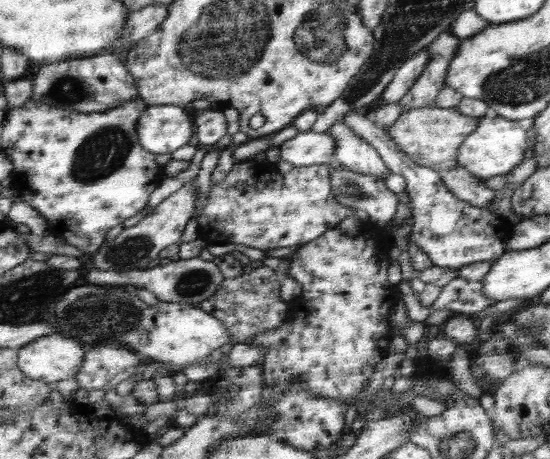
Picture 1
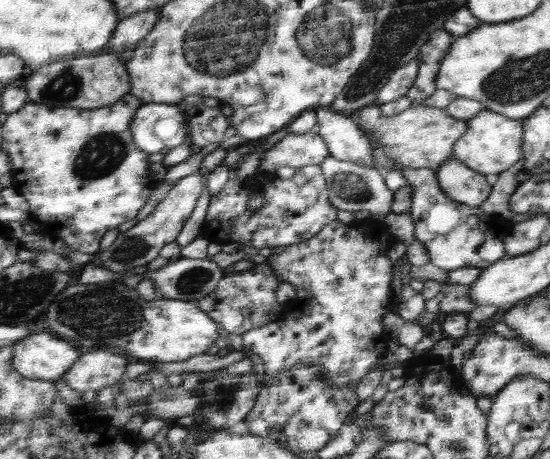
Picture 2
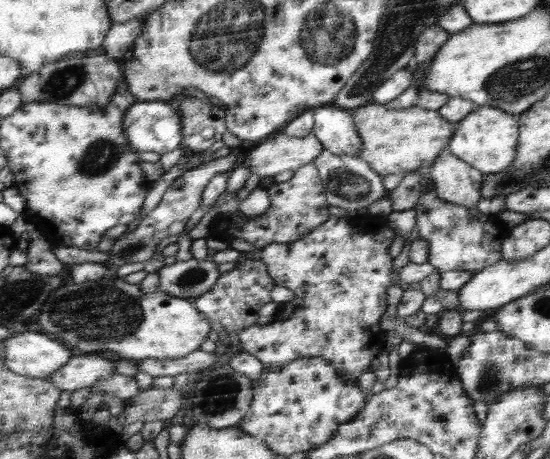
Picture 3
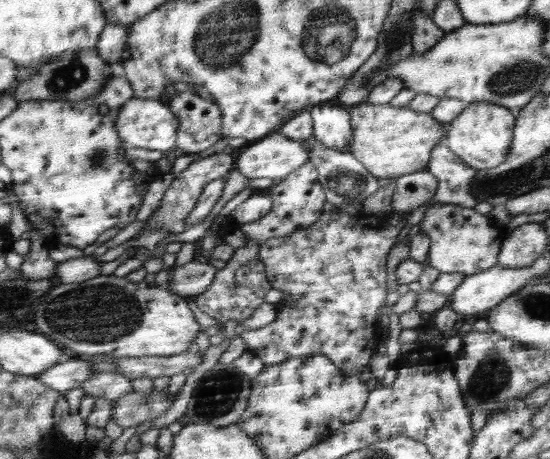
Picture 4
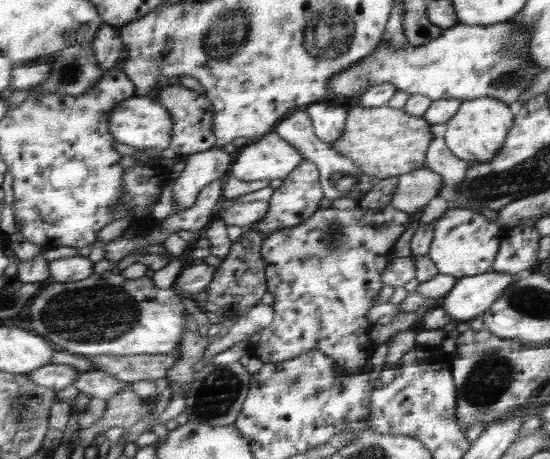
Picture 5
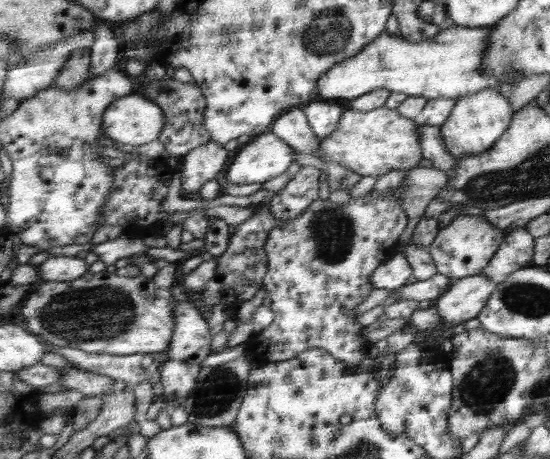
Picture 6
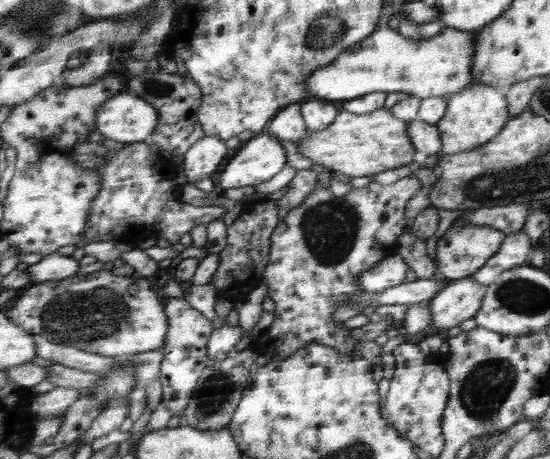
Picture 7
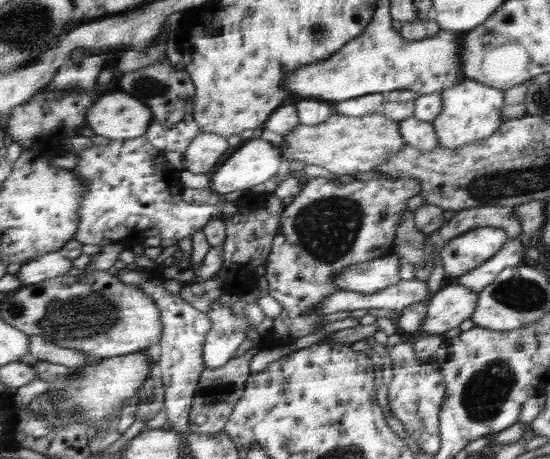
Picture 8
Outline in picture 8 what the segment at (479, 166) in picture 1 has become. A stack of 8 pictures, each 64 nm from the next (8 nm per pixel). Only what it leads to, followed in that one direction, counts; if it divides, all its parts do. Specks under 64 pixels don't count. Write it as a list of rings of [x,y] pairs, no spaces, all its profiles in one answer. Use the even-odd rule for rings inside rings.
[[[465,77],[459,85],[443,90],[440,95],[442,95],[442,112],[431,123],[442,148],[456,150],[491,137],[502,128],[504,122],[502,108],[506,104],[503,90]]]

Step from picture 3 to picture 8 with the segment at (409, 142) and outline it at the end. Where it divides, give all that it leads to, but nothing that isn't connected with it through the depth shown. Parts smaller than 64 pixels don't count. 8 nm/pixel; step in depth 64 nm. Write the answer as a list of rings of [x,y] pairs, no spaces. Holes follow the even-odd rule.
[[[380,112],[370,113],[361,117],[346,116],[344,114],[332,114],[331,118],[324,120],[322,124],[316,126],[306,126],[298,124],[290,134],[283,135],[284,141],[280,145],[280,153],[283,154],[283,160],[299,160],[304,164],[315,164],[326,168],[334,175],[356,175],[358,173],[375,170],[376,166],[386,164],[398,150],[406,144],[402,135],[402,123],[395,119],[389,119]]]

